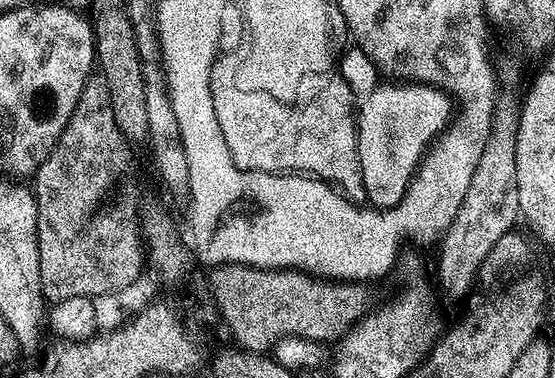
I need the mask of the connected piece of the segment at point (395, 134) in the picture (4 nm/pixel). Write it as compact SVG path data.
M383 81L366 98L368 128L359 132L364 138L357 141L357 150L366 156L361 161L363 184L367 201L375 209L384 211L399 204L427 150L451 123L454 112L451 97L439 87L422 83Z

